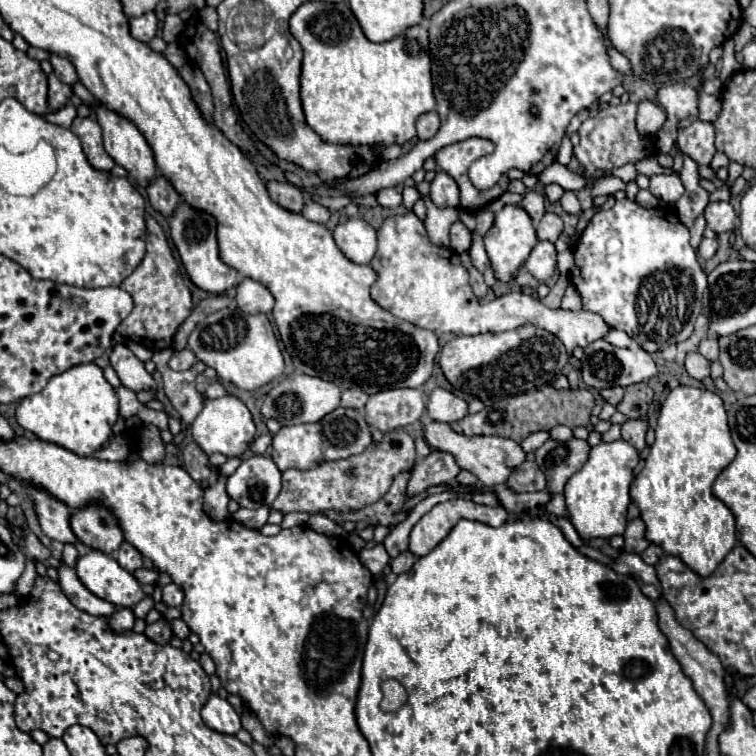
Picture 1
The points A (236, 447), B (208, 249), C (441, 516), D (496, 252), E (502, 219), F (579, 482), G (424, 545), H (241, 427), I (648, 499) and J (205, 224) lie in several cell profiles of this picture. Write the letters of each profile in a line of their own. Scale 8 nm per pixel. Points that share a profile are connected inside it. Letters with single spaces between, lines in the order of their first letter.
A H
B J
C G
D E
F
I

